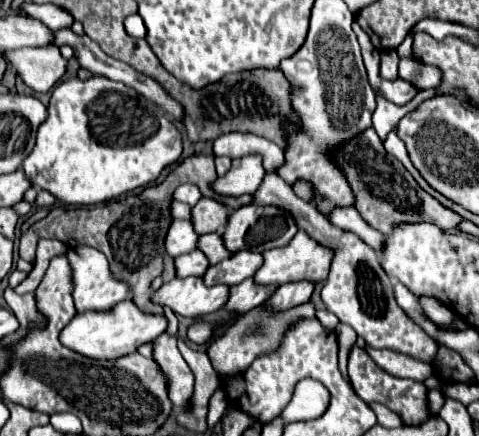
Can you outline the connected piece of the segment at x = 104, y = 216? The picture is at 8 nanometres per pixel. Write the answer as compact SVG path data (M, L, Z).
M214 154L210 157L204 157L204 155L188 157L176 169L172 169L172 173L162 183L150 185L150 187L142 189L140 193L128 195L124 199L110 201L104 207L92 207L92 209L86 209L86 207L74 207L74 209L56 207L56 209L50 211L48 217L34 223L28 231L22 233L19 240L19 256L25 261L33 262L36 255L36 245L44 237L54 237L54 239L60 239L62 243L70 243L70 245L96 247L108 257L112 273L118 279L124 279L126 283L130 283L136 305L140 305L148 313L162 313L162 307L154 305L150 301L150 297L152 297L152 281L164 269L164 257L162 255L166 255L164 239L166 239L168 227L172 223L170 205L172 205L174 189L182 183L194 183L200 188L204 197L224 201L230 209L242 207L242 205L252 201L252 195L224 197L211 189L211 183L218 177L214 160Z

